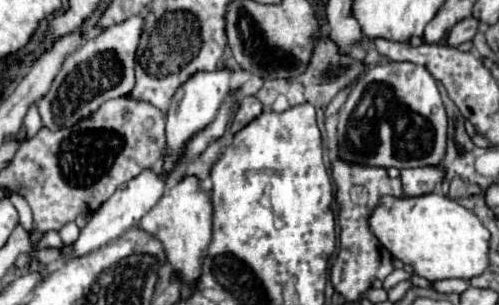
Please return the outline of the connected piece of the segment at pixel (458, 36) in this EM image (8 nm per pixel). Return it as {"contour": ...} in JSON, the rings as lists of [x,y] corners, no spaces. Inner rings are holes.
{"contour":[[[473,16],[461,20],[455,24],[455,28],[451,28],[449,36],[447,36],[447,44],[449,46],[459,46],[461,42],[467,42],[467,40],[473,40],[473,36],[479,32],[481,28],[481,22]]]}

